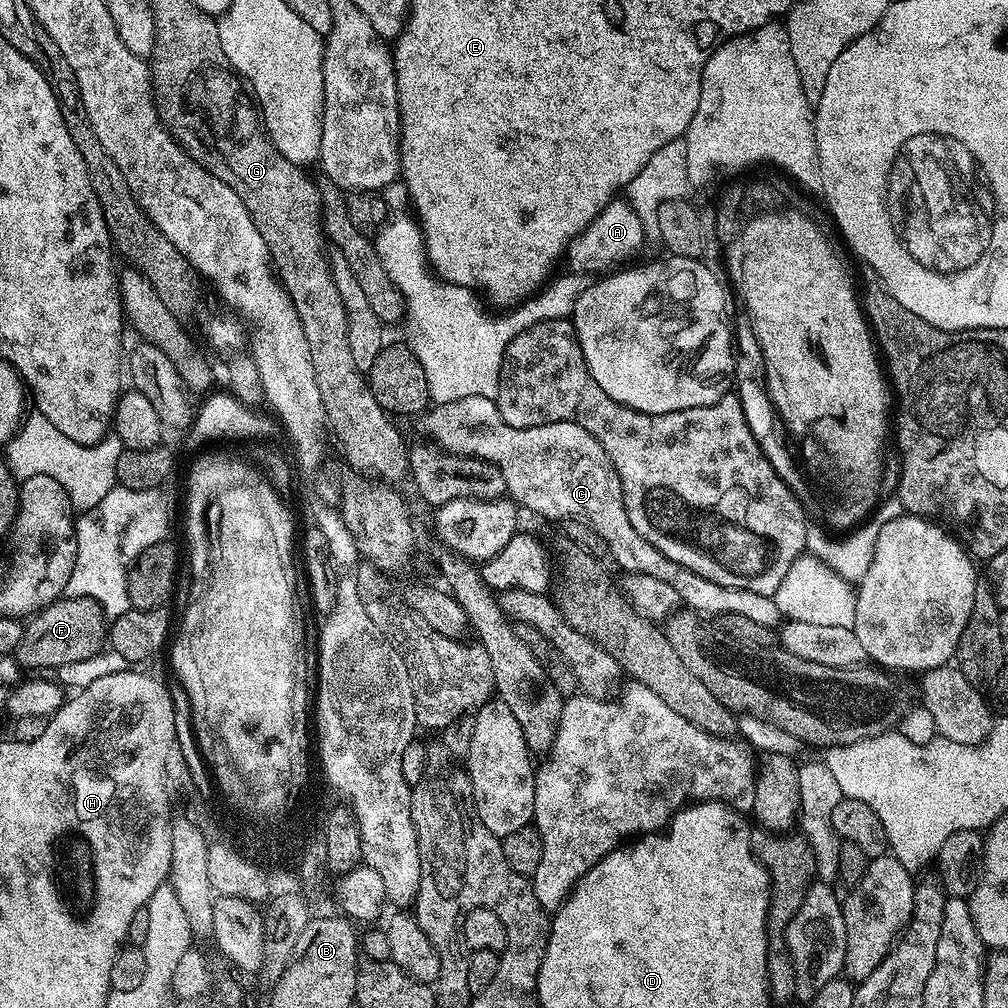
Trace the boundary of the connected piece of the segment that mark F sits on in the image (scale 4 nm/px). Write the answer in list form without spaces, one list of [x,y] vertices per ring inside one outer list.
[[[84,596],[59,598],[55,603],[40,609],[24,624],[22,642],[18,642],[14,659],[24,670],[27,668],[57,670],[68,662],[79,662],[94,657],[101,652],[105,644],[106,618],[95,602]]]

